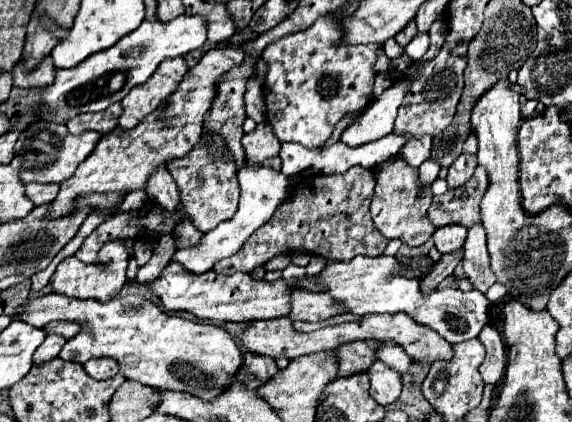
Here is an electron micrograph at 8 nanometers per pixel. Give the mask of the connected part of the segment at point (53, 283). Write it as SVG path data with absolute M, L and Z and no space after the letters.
M110 241L98 251L98 259L94 263L82 263L76 257L64 259L54 275L50 277L50 287L54 293L62 293L68 297L78 297L78 299L96 299L100 303L112 301L122 285L126 283L126 267L128 267L128 249L122 241Z

